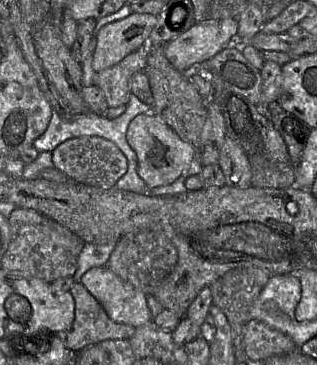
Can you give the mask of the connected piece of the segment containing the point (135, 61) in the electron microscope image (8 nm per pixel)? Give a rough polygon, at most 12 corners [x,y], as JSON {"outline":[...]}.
{"outline":[[148,46],[96,72],[109,107],[126,106],[130,79],[144,71]]}

